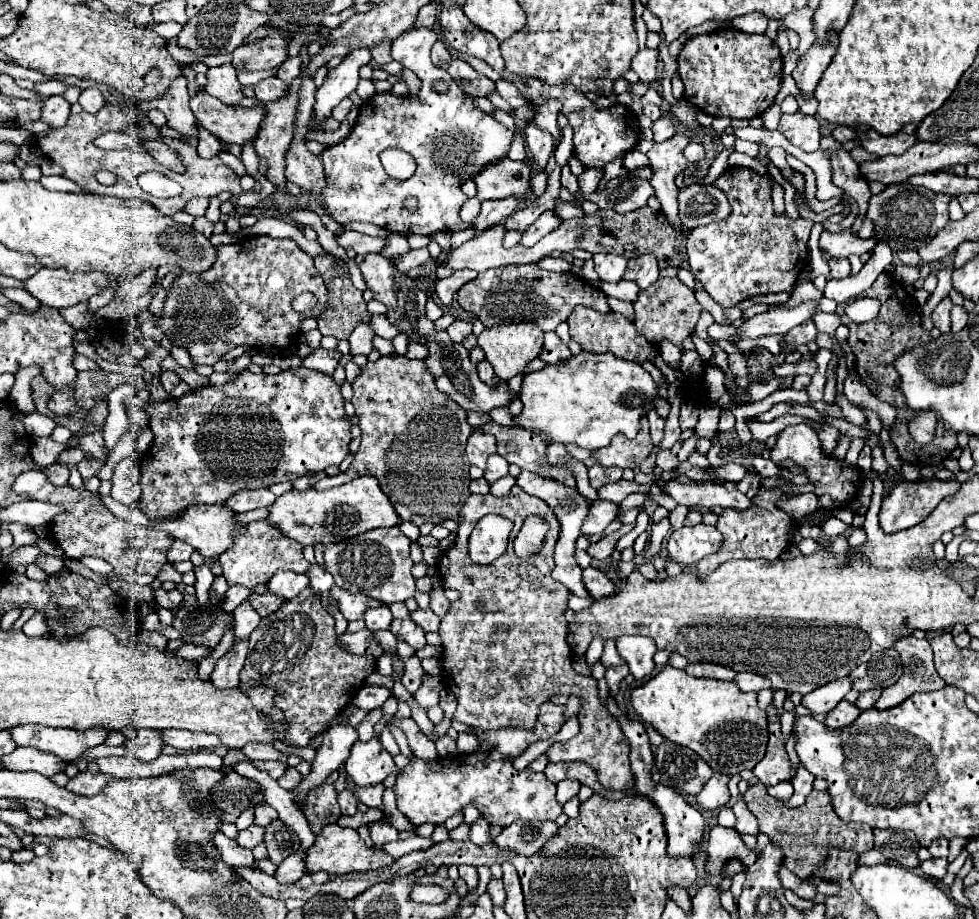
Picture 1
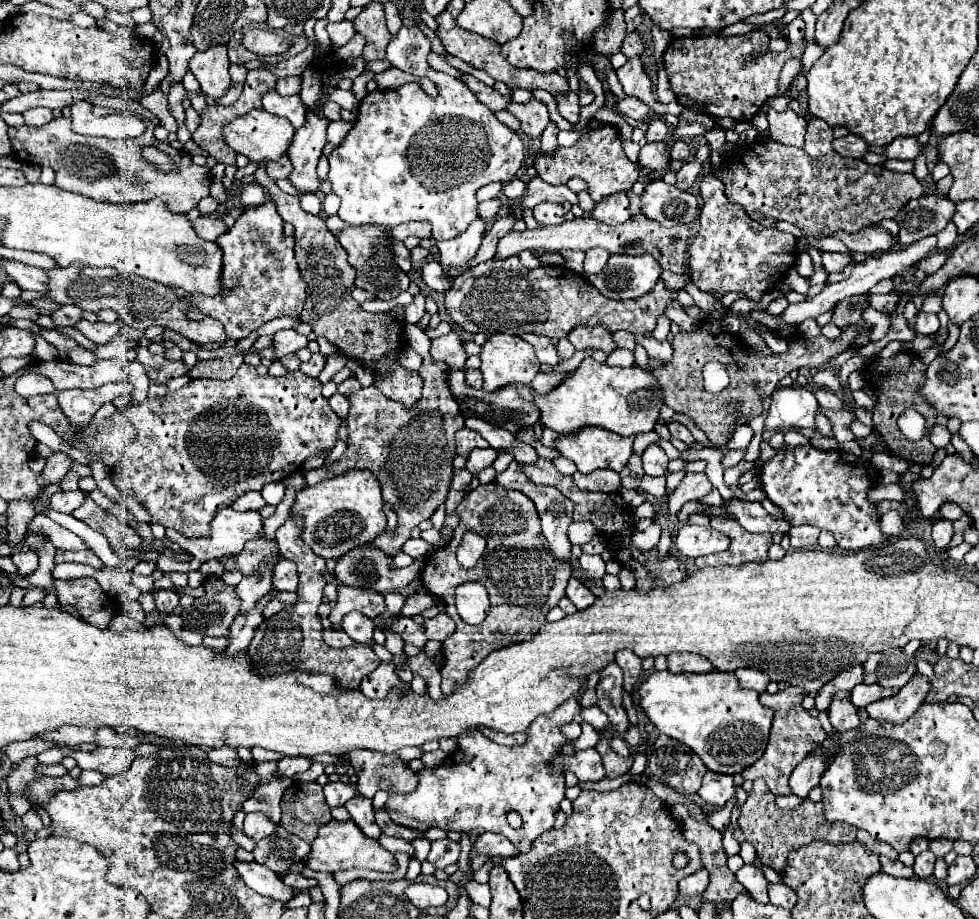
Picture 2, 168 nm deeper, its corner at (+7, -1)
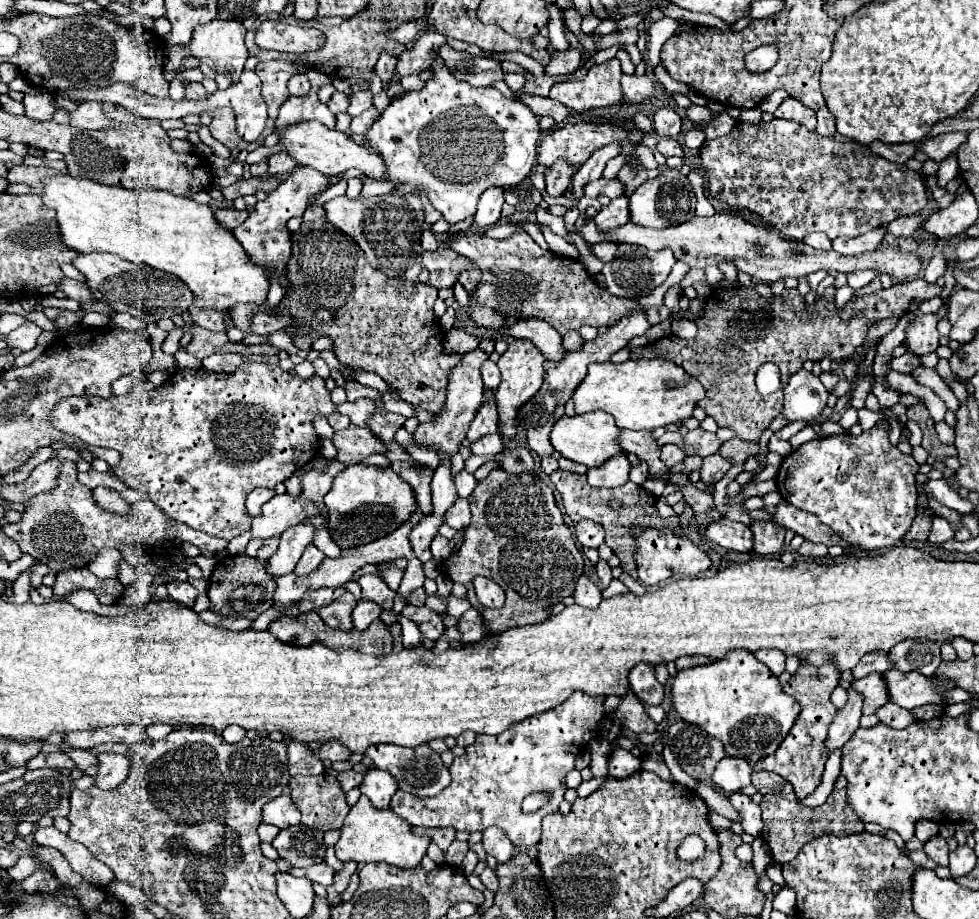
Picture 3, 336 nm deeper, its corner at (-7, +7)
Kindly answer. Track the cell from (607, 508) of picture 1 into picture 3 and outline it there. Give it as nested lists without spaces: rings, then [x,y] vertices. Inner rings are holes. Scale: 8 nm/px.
[[[580,520],[576,526],[576,538],[584,548],[598,548],[604,542],[604,528],[594,520]]]

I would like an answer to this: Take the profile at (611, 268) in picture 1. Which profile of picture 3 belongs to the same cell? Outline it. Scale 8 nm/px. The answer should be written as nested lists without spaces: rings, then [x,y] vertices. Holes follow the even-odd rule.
[[[598,242],[598,244],[592,244],[592,252],[594,252],[594,256],[598,260],[610,262],[612,256],[614,256],[614,252],[616,252],[616,246],[618,244],[614,244],[614,242]]]

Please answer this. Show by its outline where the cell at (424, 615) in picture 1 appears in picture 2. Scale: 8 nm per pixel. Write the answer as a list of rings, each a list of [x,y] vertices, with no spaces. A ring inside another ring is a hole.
[[[444,612],[438,614],[436,618],[430,618],[424,622],[424,628],[426,628],[426,636],[430,640],[436,640],[436,642],[444,642],[448,636],[452,636],[456,624],[450,616],[446,616]]]

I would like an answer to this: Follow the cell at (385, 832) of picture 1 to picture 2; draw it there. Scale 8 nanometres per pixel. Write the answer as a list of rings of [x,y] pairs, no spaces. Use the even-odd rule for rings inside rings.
[[[356,794],[352,800],[348,800],[344,804],[344,808],[350,812],[352,820],[362,828],[362,832],[374,840],[378,840],[380,836],[380,828],[378,824],[374,822],[374,808],[372,808],[372,800],[362,796],[362,794]]]

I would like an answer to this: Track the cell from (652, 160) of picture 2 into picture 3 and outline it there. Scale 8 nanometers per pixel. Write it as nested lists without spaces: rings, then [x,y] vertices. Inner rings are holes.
[[[660,138],[658,142],[658,150],[668,158],[668,156],[682,156],[682,148],[678,144],[678,140],[668,140],[668,138]]]

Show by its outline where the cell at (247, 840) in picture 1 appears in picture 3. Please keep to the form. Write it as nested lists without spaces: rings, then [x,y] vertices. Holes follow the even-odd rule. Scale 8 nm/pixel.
[[[288,792],[280,794],[278,798],[274,798],[272,802],[268,802],[262,810],[264,822],[278,826],[278,828],[288,828],[300,822],[300,812],[296,810],[296,806],[292,804]]]

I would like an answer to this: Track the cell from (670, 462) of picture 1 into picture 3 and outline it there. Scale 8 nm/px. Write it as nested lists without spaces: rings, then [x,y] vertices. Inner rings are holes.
[[[664,444],[660,458],[662,458],[662,462],[664,462],[668,468],[672,468],[674,464],[678,464],[678,462],[684,460],[684,452],[682,452],[678,446],[674,446],[674,444]]]

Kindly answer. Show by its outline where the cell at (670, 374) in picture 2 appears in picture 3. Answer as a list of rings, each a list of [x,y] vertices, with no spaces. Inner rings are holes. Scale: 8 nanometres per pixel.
[[[914,278],[904,284],[894,284],[888,290],[868,294],[862,298],[852,298],[842,316],[834,306],[834,288],[828,286],[814,306],[804,308],[804,298],[798,290],[784,290],[782,296],[772,296],[772,306],[756,294],[752,288],[724,290],[714,288],[706,298],[704,316],[696,320],[698,334],[692,340],[666,336],[644,348],[632,348],[632,358],[650,358],[650,354],[666,358],[682,366],[690,376],[694,376],[706,390],[706,396],[698,402],[700,408],[712,418],[716,418],[720,428],[730,428],[742,440],[760,440],[762,432],[770,422],[782,412],[782,390],[760,396],[754,384],[756,370],[764,362],[774,362],[782,372],[782,386],[796,374],[806,360],[830,358],[842,362],[850,358],[856,348],[866,342],[868,328],[884,318],[902,316],[914,300],[930,300],[940,296],[944,286],[928,284],[924,278]],[[722,296],[722,298],[720,298]],[[778,310],[778,312],[776,312]],[[738,316],[744,316],[744,328]]]

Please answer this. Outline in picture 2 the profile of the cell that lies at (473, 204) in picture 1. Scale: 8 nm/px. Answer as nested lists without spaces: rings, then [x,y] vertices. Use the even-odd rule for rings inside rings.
[[[498,199],[481,202],[478,205],[478,215],[482,218],[495,218],[501,206],[501,202]]]

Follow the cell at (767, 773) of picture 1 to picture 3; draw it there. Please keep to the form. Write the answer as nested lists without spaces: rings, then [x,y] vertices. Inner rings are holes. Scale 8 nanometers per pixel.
[[[802,664],[798,668],[798,672],[784,686],[784,692],[794,696],[802,708],[796,718],[796,724],[792,726],[792,732],[788,732],[788,736],[784,738],[784,742],[772,756],[766,756],[764,760],[758,760],[754,764],[754,770],[770,770],[786,778],[794,786],[794,792],[798,798],[812,794],[818,788],[820,776],[824,772],[824,764],[828,758],[824,742],[828,738],[828,726],[832,724],[832,718],[836,716],[836,708],[830,702],[830,694],[838,686],[838,676],[840,672],[832,664],[824,664],[820,668]]]

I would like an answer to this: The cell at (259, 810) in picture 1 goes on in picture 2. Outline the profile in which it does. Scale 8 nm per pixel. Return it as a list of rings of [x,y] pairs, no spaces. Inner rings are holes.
[[[278,772],[272,774],[268,784],[262,784],[254,796],[250,800],[244,802],[244,812],[262,812],[266,814],[272,822],[280,822],[280,800],[286,788],[290,788],[290,784],[294,782],[294,778],[286,778]]]

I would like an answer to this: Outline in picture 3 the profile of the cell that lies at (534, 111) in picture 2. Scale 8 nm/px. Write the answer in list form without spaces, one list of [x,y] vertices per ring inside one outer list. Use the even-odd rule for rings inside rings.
[[[612,58],[604,64],[592,66],[582,80],[554,84],[550,90],[550,98],[562,102],[574,112],[624,104],[620,78],[620,62],[618,58]]]

